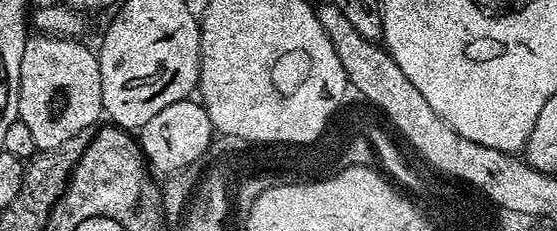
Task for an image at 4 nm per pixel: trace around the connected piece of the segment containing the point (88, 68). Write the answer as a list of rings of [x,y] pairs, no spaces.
[[[35,33],[21,53],[19,117],[33,133],[39,151],[57,149],[81,129],[95,127],[104,114],[99,56],[73,37]]]

